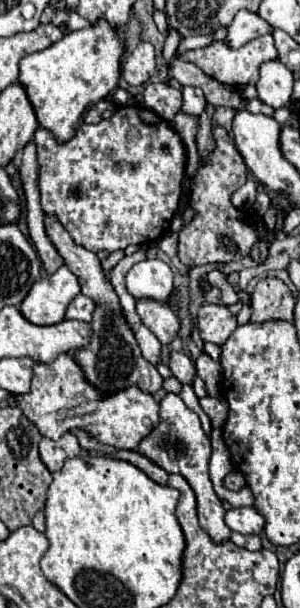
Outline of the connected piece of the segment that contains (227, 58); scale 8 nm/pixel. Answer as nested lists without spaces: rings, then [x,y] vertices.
[[[263,35],[263,37],[257,37],[257,39],[249,41],[249,43],[245,43],[239,49],[231,49],[225,41],[213,41],[211,45],[201,47],[201,49],[191,49],[191,51],[185,51],[185,53],[175,53],[175,57],[181,59],[181,61],[195,63],[197,67],[203,69],[205,75],[215,77],[215,81],[219,81],[223,85],[243,87],[243,85],[255,85],[257,79],[259,79],[261,63],[277,59],[279,53],[277,53],[277,49],[273,45],[273,37],[271,35]]]

